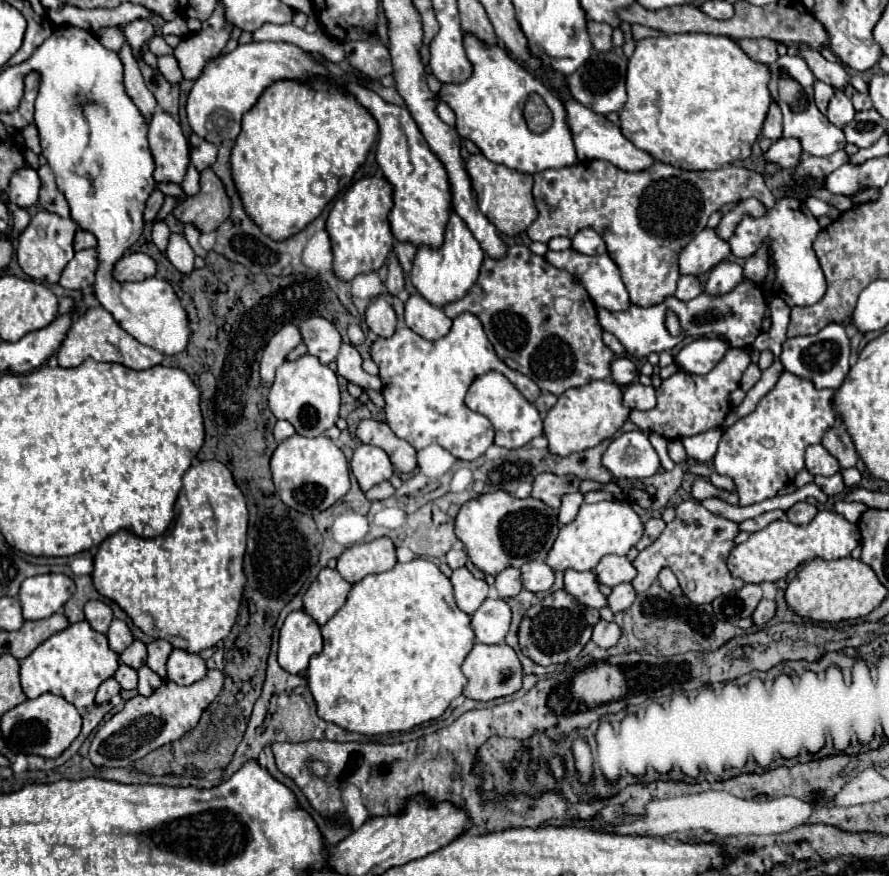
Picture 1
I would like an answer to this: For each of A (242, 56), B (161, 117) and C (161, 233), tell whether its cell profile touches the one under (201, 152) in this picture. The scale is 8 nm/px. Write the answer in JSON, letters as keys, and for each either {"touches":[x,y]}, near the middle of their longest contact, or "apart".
{"A":{"touches":[205,139]},"B":{"touches":[189,154]},"C":"apart"}

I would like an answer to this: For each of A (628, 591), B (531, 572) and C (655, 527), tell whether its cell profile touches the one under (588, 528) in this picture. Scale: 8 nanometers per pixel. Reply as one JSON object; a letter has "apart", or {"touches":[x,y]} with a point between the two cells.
{"A":"apart","B":{"touches":[549,565]},"C":{"touches":[642,534]}}

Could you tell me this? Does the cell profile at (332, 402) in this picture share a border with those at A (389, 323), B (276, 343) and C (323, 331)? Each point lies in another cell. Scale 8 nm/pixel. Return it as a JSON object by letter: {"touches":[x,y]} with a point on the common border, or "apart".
{"A":"apart","B":{"touches":[275,372]},"C":{"touches":[318,358]}}

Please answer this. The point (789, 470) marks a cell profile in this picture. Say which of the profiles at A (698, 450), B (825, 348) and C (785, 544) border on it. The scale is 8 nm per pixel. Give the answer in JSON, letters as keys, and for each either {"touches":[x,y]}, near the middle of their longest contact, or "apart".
{"A":{"touches":[717,446]},"B":{"touches":[809,379]},"C":"apart"}

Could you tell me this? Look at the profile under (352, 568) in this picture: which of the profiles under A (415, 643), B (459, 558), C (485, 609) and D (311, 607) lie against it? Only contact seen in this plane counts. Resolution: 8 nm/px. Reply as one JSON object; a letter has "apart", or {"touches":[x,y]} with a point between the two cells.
{"A":{"touches":[375,573]},"B":"apart","C":"apart","D":{"touches":[343,577]}}

